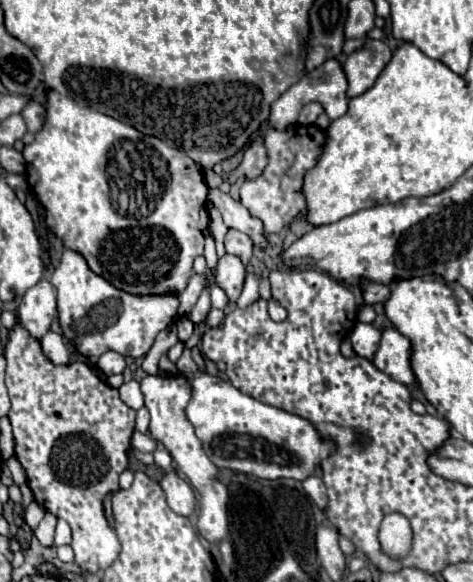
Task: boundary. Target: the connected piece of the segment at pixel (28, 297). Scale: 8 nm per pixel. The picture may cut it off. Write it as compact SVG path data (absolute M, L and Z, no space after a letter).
M41 280L33 288L29 288L17 308L17 316L21 326L29 332L29 336L41 340L51 326L51 320L57 312L55 306L55 290L49 280Z

